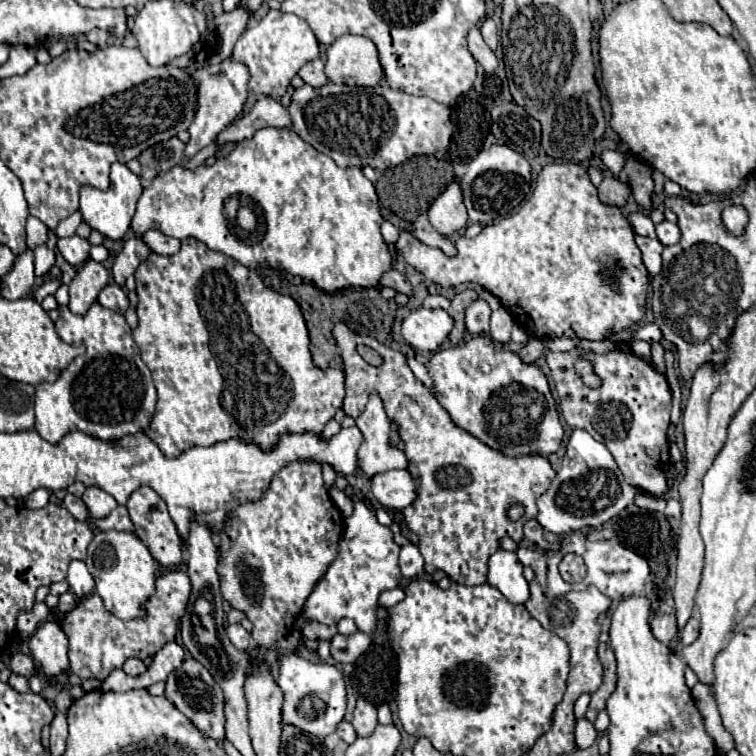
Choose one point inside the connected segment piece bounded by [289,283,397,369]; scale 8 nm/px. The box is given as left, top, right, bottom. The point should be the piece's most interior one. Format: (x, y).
(364, 310)

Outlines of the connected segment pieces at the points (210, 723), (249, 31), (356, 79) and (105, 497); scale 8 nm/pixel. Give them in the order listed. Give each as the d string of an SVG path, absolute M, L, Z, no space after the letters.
M187 657L165 681L165 697L201 731L203 737L223 743L225 739L225 695L215 677L197 659Z
M273 9L261 21L251 23L233 49L233 59L245 63L251 71L251 81L249 81L251 91L273 99L281 99L291 79L297 75L297 71L305 63L317 57L319 57L319 43L307 21L297 15L281 13Z
M343 35L329 45L325 73L331 83L345 83L351 87L375 87L383 79L381 63L377 59L377 49L373 47L373 41L359 35Z
M89 487L89 489L85 489L85 493L83 493L81 499L83 499L85 507L89 509L89 513L91 513L95 519L107 517L107 515L117 507L117 501L115 501L109 493L105 493L103 489L99 489L99 487Z

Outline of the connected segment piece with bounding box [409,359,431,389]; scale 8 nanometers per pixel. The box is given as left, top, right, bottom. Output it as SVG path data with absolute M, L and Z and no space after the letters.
M409 359L409 367L411 367L411 371L415 373L415 377L417 377L419 381L423 381L423 383L425 383L425 387L429 387L429 389L431 389L431 379L429 379L427 367L425 367L425 365L421 365L421 363L417 363L415 359Z

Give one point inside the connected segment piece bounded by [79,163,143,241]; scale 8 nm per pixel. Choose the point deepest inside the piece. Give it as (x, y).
(110, 213)

